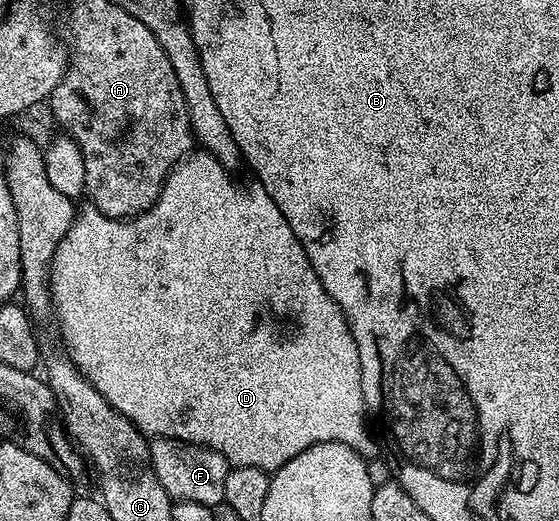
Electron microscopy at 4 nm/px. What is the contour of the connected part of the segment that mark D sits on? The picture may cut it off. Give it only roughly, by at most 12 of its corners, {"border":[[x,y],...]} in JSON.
{"border":[[210,152],[49,267],[146,437],[372,458],[359,346]]}

